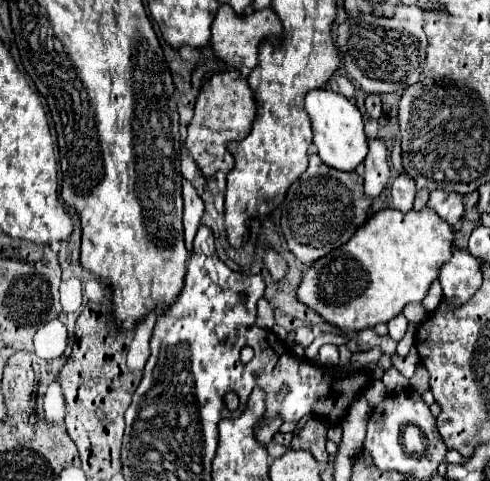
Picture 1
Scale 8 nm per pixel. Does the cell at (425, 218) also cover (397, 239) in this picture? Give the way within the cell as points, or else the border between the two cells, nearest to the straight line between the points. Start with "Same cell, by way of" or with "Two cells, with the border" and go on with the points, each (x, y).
Same cell, by way of (409, 225)

